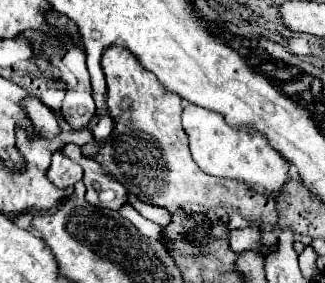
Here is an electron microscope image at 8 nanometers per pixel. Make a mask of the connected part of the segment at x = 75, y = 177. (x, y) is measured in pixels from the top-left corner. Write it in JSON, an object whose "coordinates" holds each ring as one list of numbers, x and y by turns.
{"coordinates":[[56,151,52,157,52,165,48,169,48,179,58,189,66,189,66,187,70,187,82,179,82,167,68,161,60,151]]}

